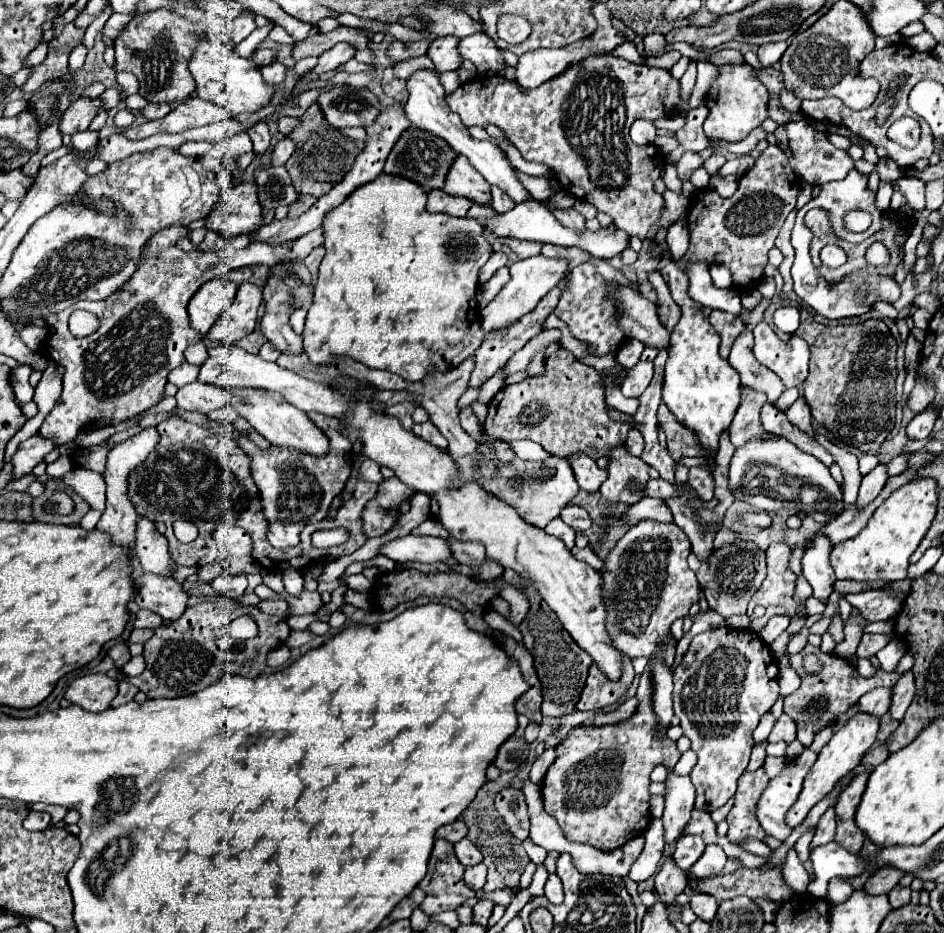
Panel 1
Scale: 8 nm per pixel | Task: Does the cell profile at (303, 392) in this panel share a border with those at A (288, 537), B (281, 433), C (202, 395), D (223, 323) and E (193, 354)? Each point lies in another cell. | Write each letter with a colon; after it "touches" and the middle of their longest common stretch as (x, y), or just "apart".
A: touches (322, 413)
B: touches (273, 391)
C: touches (218, 385)
D: touches (227, 344)
E: touches (205, 360)

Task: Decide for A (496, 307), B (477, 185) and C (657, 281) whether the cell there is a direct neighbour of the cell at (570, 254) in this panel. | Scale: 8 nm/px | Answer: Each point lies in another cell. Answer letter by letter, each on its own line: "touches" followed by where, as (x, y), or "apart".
A: touches (557, 258)
B: apart
C: apart

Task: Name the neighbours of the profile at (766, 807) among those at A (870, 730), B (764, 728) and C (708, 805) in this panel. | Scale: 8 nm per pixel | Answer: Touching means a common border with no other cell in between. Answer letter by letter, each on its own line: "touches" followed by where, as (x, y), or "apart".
A: touches (799, 794)
B: apart
C: apart

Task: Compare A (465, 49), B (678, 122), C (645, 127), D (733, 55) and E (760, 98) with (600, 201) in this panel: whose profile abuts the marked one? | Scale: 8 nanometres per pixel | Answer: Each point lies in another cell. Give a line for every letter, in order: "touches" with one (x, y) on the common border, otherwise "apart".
A: touches (490, 75)
B: touches (668, 116)
C: touches (630, 135)
D: touches (714, 64)
E: touches (711, 84)

